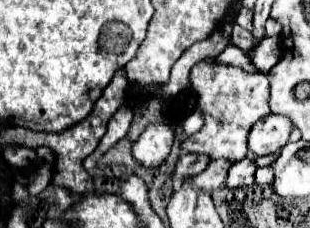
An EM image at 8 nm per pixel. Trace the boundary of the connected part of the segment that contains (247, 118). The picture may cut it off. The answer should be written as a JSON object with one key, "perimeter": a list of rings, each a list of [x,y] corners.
{"perimeter":[[[198,62],[190,72],[192,88],[198,92],[198,106],[204,112],[204,126],[200,132],[188,136],[182,148],[190,154],[208,154],[210,158],[226,158],[232,162],[248,154],[248,132],[256,120],[270,114],[268,98],[270,86],[266,74],[248,74],[242,68],[224,66],[218,62]]]}

